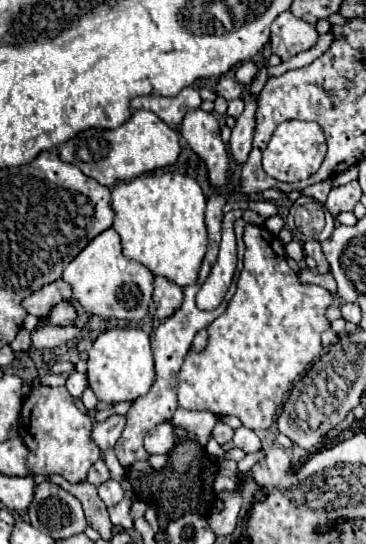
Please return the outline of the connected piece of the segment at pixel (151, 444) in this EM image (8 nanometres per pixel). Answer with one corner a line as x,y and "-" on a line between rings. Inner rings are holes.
165,421
157,425
153,431
149,431
149,435
145,435
145,449
149,453
169,453
175,447
175,441
175,425
171,421

